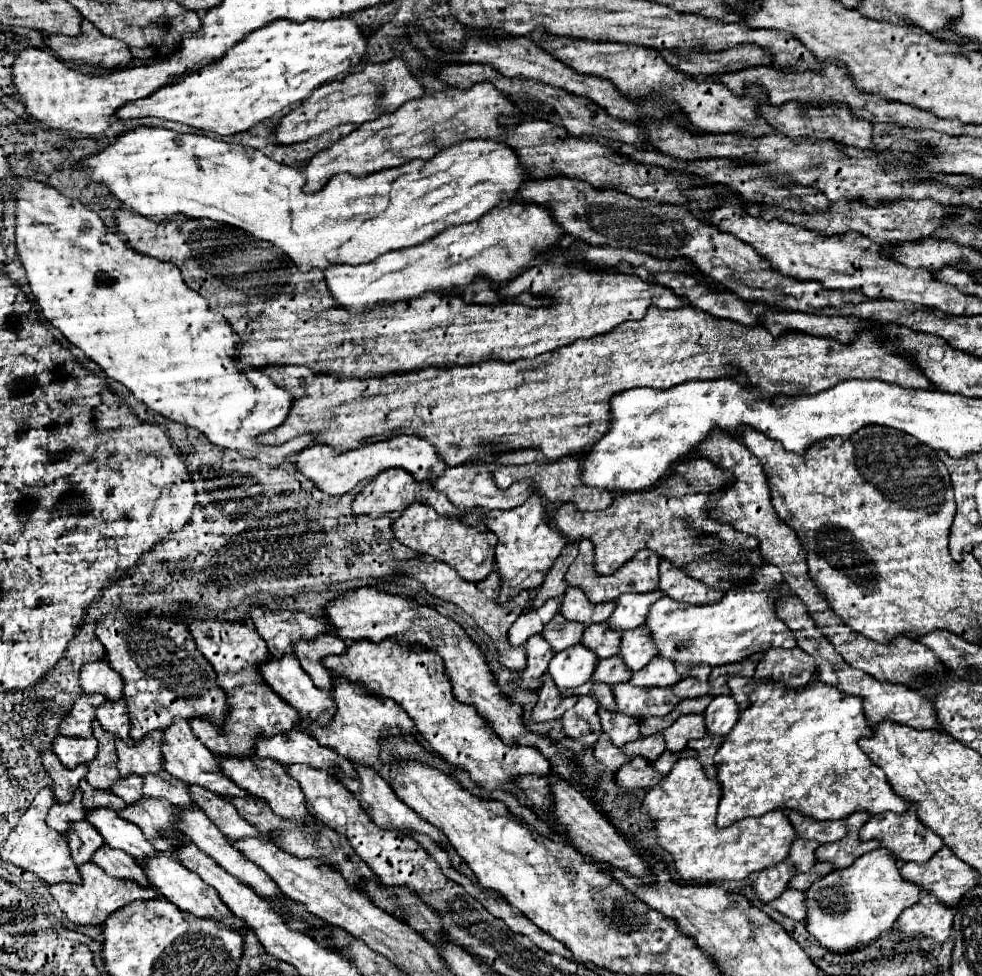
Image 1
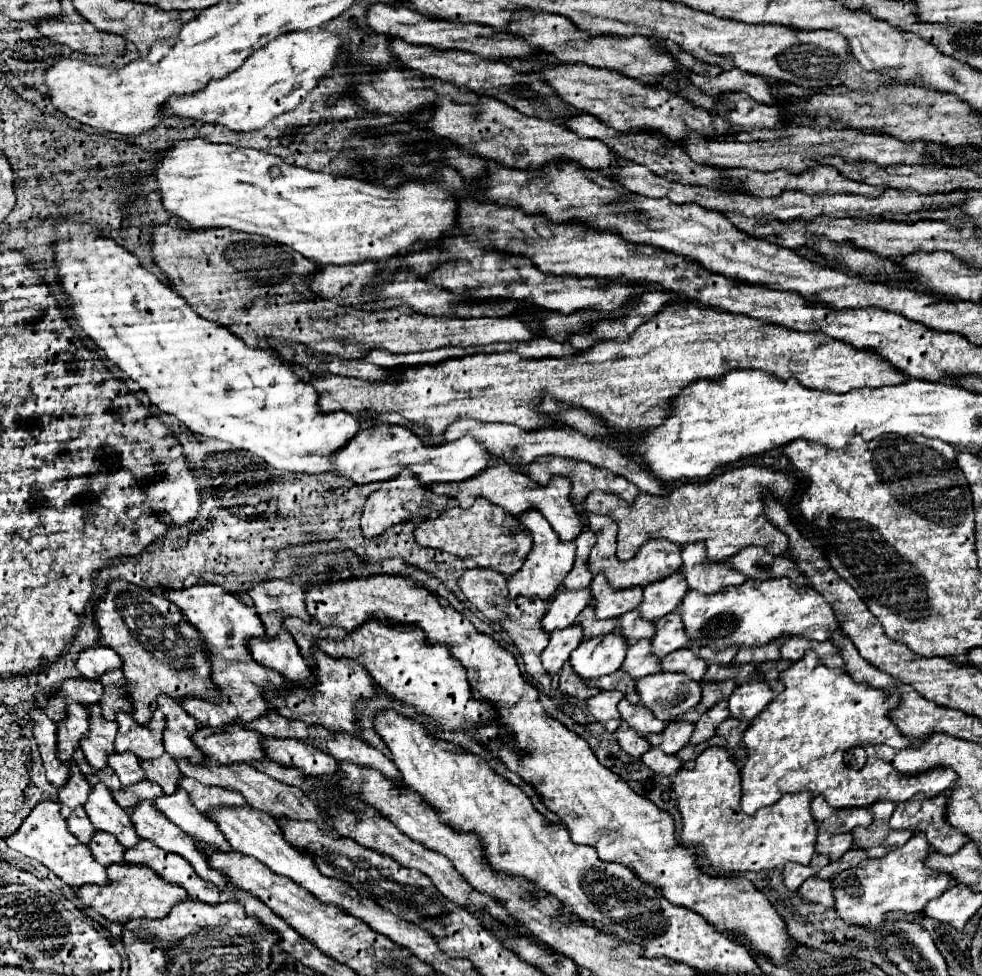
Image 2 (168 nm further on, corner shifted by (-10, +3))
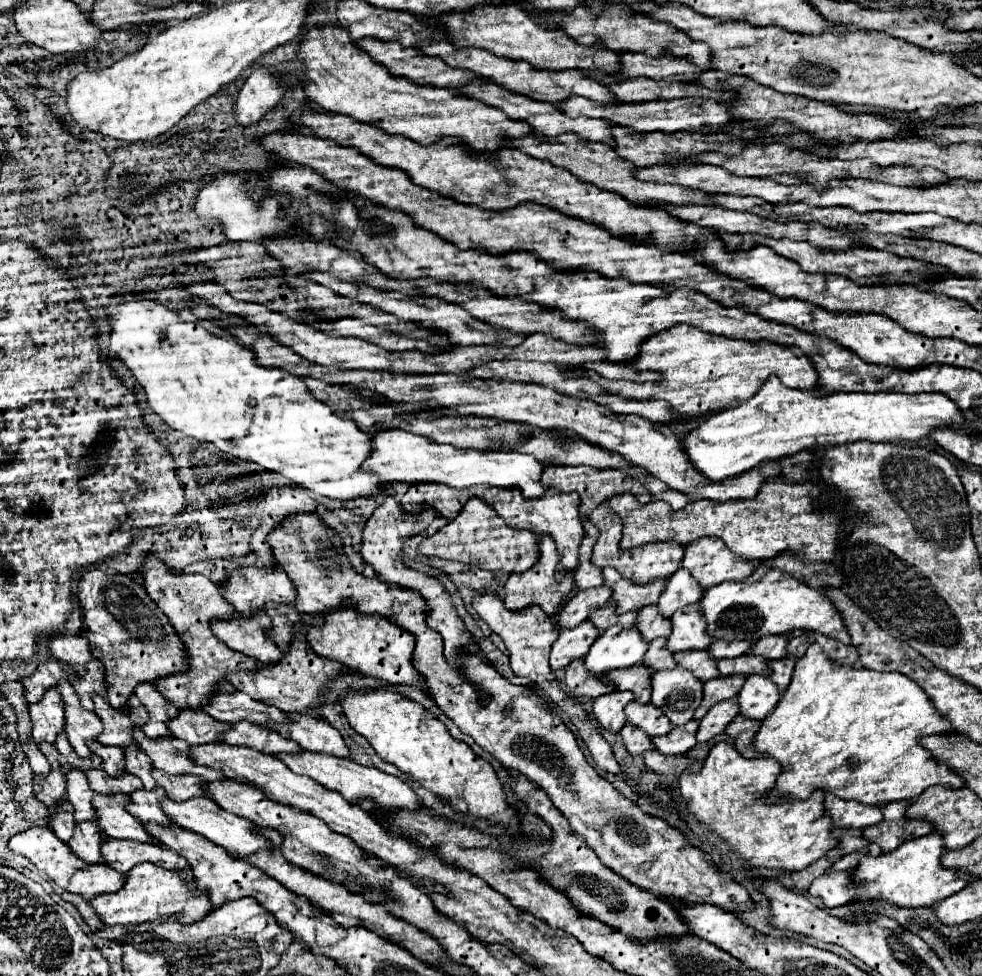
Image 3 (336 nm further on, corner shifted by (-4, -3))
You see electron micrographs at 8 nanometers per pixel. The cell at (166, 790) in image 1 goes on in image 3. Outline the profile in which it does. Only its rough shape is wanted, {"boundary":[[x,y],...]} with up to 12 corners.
{"boundary":[[125,748],[127,772],[155,788],[151,760],[141,748]]}

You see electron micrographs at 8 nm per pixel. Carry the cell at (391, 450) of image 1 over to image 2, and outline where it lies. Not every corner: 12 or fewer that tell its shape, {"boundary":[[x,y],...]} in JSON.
{"boundary":[[375,424],[333,454],[355,484],[409,468],[421,484],[467,480],[491,454],[471,436],[425,446]]}

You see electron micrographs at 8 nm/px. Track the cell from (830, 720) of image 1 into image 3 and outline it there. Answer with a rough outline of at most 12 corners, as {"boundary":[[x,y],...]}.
{"boundary":[[811,644],[753,744],[769,802],[883,806],[965,784],[955,732],[901,672]]}

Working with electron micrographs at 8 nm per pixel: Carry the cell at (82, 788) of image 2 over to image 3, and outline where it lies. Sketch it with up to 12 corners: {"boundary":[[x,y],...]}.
{"boundary":[[39,744],[49,760],[47,778],[33,778],[33,792],[45,806],[65,800],[65,772],[53,744]]}

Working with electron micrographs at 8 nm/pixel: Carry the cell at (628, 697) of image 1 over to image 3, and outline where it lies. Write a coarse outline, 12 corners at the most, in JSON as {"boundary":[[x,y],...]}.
{"boundary":[[683,666],[655,672],[651,702],[687,724],[703,682]]}

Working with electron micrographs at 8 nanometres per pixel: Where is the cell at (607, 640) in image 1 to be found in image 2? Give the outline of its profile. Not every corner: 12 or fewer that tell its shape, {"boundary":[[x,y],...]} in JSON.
{"boundary":[[637,610],[619,618],[617,634],[629,642],[653,638],[653,624]]}

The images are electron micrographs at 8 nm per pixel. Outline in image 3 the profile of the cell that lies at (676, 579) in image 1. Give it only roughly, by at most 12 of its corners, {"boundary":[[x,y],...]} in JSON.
{"boundary":[[721,538],[685,546],[683,566],[703,588],[741,582],[755,562]]}

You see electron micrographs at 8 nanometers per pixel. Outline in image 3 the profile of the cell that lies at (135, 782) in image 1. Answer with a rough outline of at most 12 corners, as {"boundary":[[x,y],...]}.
{"boundary":[[87,740],[109,776],[123,774],[123,750]]}

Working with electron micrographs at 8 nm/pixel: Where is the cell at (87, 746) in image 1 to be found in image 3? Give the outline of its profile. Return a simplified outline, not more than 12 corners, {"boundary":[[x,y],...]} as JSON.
{"boundary":[[49,688],[29,704],[33,740],[53,744],[63,732],[63,700]]}

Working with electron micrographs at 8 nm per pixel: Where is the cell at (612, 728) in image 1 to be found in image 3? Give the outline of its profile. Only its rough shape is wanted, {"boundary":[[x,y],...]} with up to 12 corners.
{"boundary":[[627,704],[631,726],[649,736],[663,736],[673,728],[657,706]]}

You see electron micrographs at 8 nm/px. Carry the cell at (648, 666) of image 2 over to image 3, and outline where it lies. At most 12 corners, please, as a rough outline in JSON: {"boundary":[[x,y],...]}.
{"boundary":[[667,638],[649,644],[643,664],[651,670],[675,668]]}

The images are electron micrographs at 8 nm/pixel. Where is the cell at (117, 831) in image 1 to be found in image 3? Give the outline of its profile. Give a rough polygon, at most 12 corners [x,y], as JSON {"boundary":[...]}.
{"boundary":[[67,770],[67,798],[77,822],[95,820],[93,790],[81,770]]}

